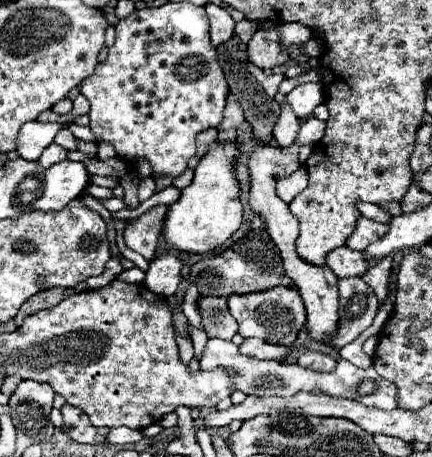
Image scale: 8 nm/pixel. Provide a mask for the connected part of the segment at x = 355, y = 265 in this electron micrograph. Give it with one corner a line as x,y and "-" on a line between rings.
346,245
336,247
326,255
326,265
336,277
362,277
368,271
368,261
360,251
352,251

